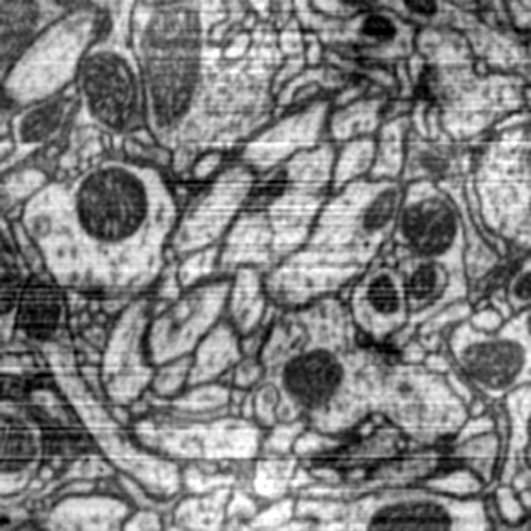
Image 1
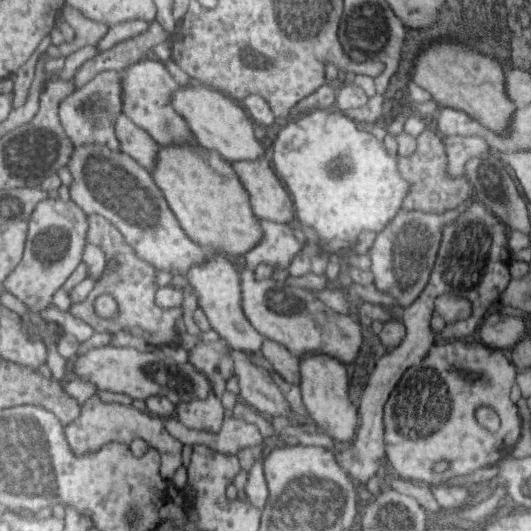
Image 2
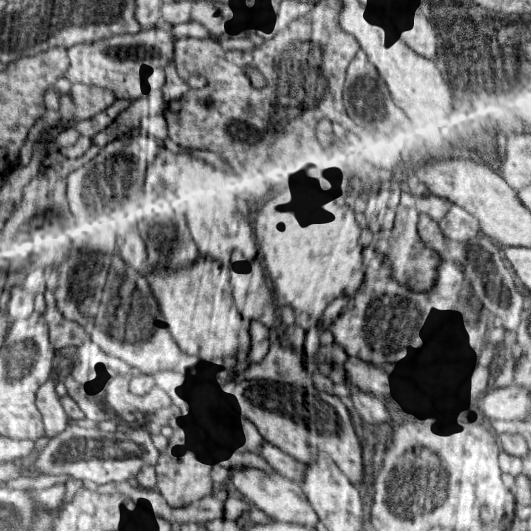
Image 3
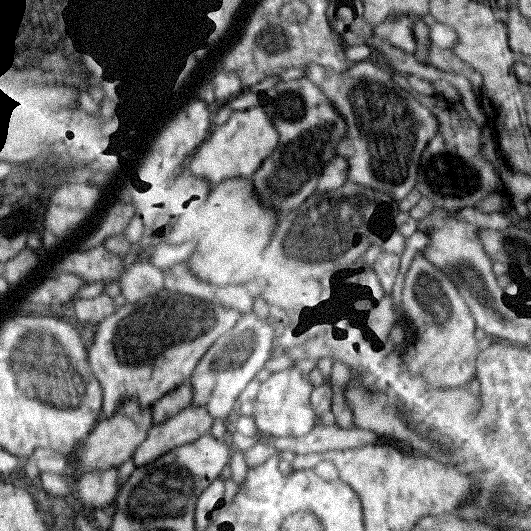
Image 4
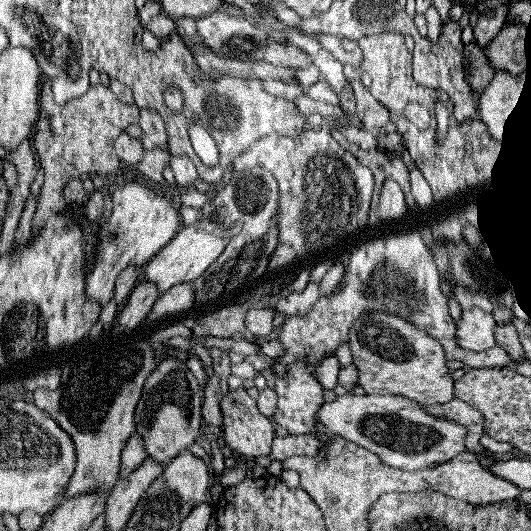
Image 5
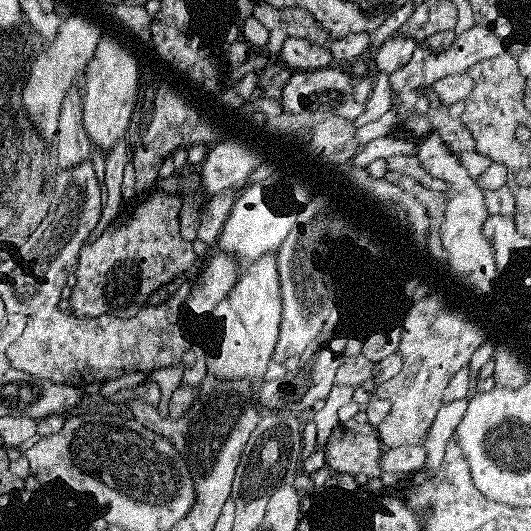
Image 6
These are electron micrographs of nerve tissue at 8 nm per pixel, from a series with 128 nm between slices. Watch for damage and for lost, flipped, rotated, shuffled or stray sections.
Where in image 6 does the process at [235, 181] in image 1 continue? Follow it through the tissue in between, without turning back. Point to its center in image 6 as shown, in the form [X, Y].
[215, 282]

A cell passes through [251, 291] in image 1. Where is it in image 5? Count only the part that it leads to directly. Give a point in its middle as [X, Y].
[170, 415]

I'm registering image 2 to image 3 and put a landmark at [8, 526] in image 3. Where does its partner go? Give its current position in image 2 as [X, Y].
[15, 444]

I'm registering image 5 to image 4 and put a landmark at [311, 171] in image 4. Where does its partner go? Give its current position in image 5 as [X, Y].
[270, 254]

